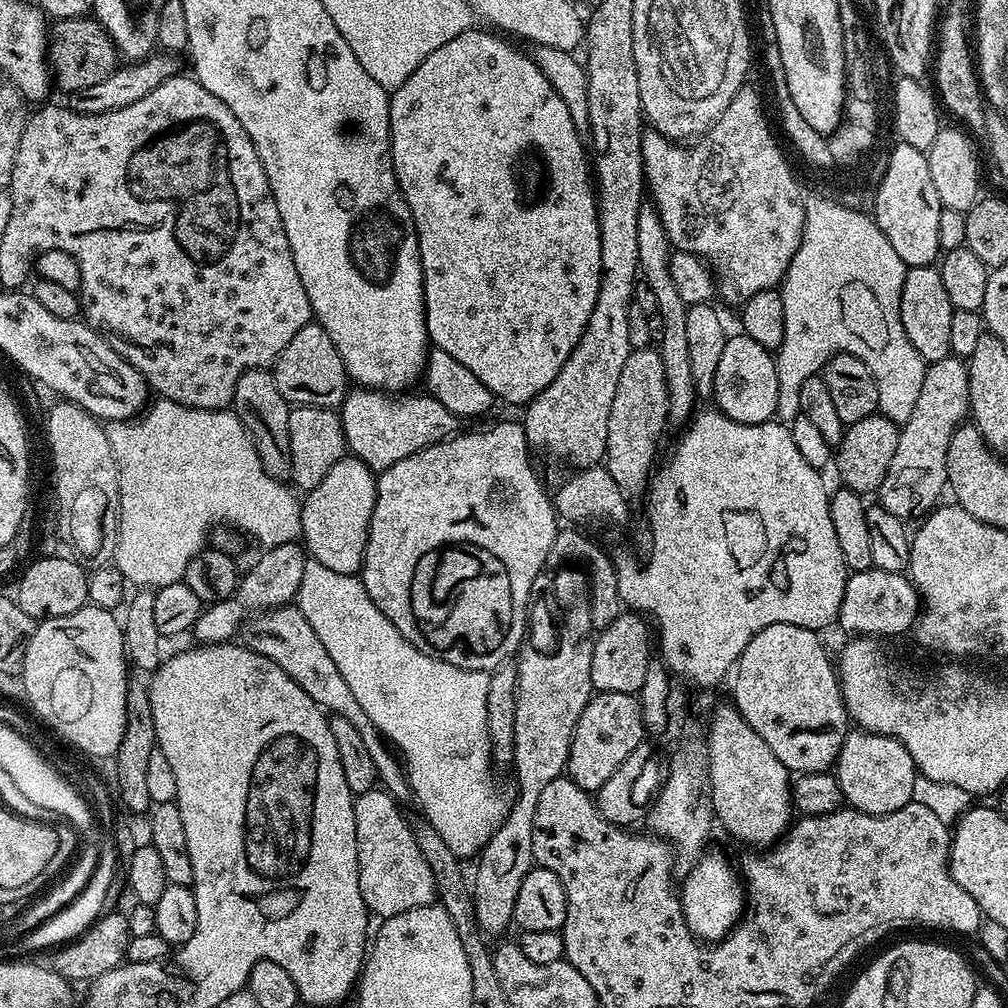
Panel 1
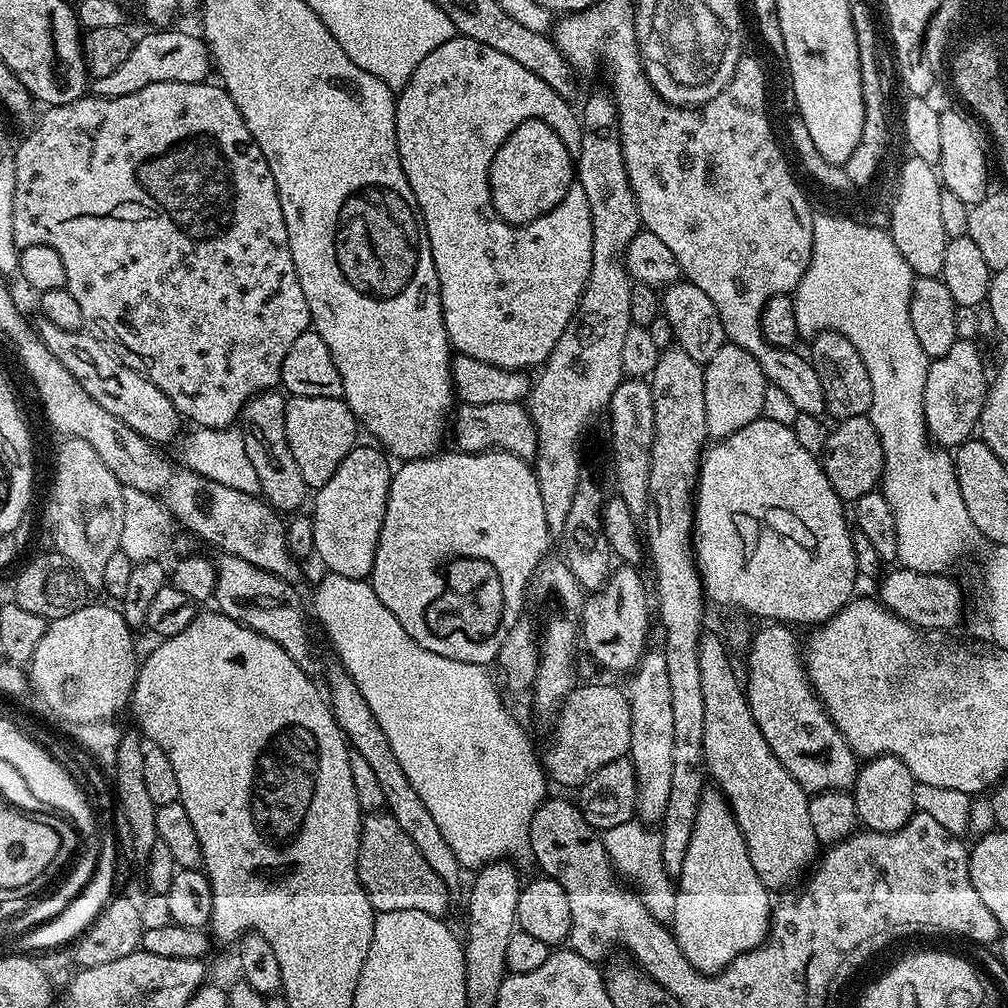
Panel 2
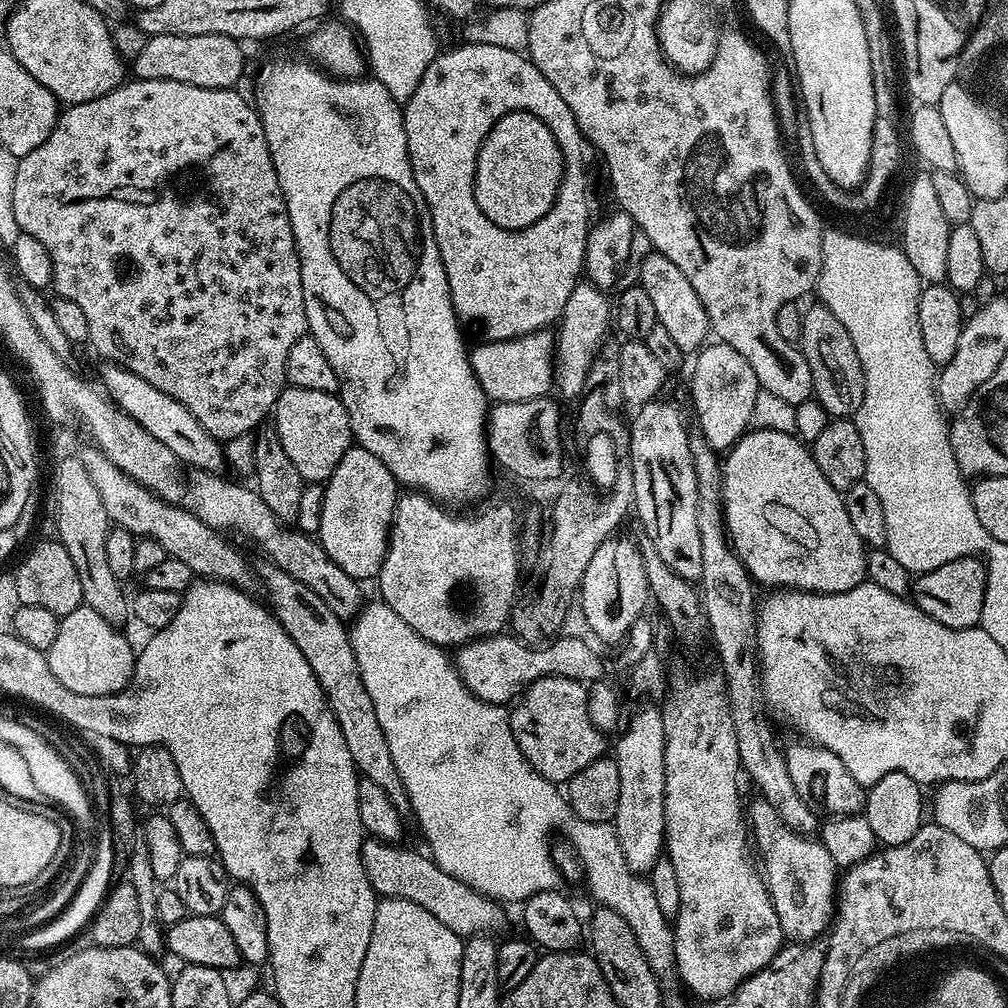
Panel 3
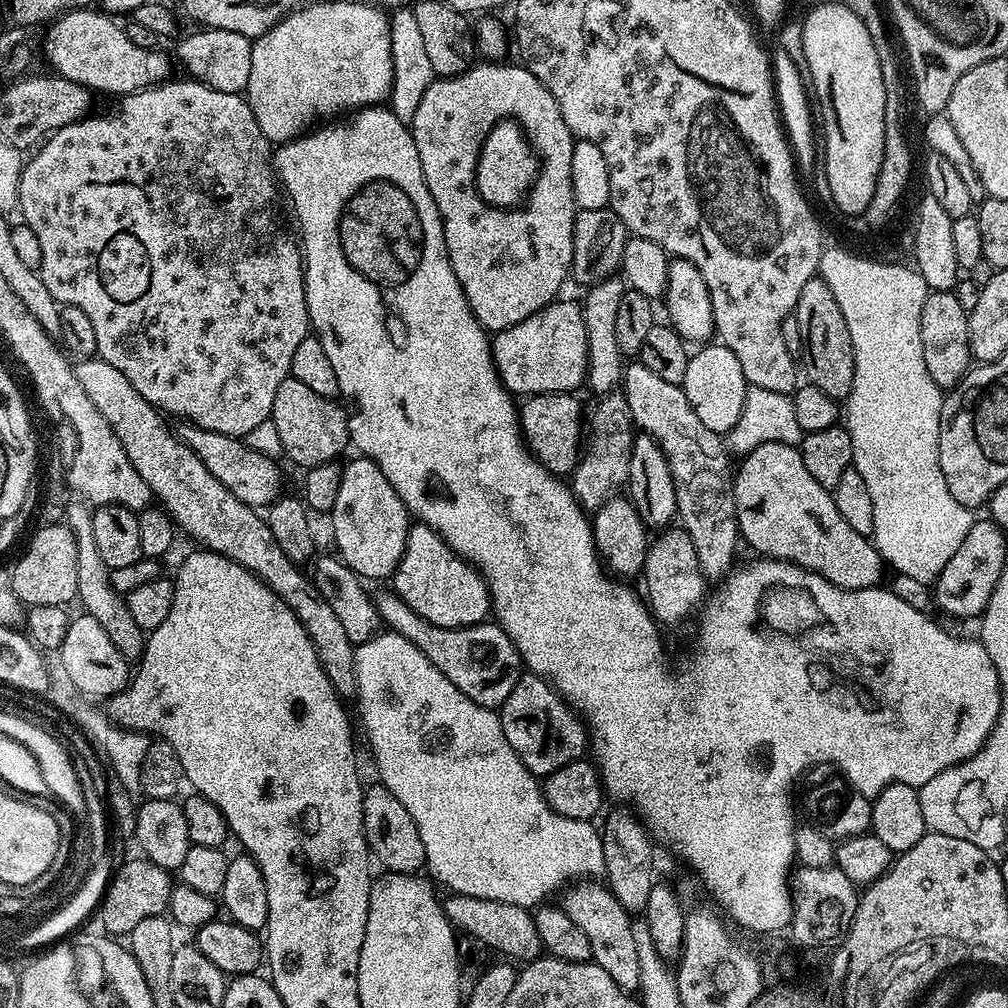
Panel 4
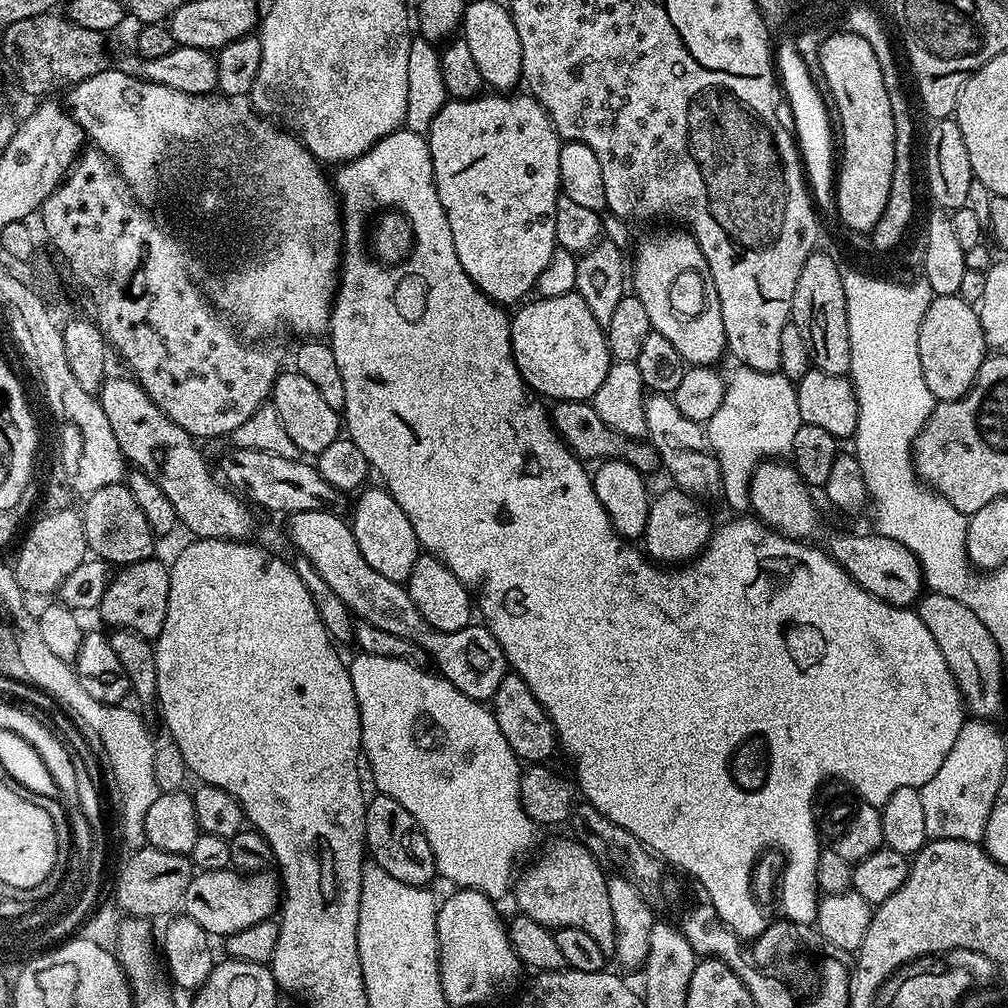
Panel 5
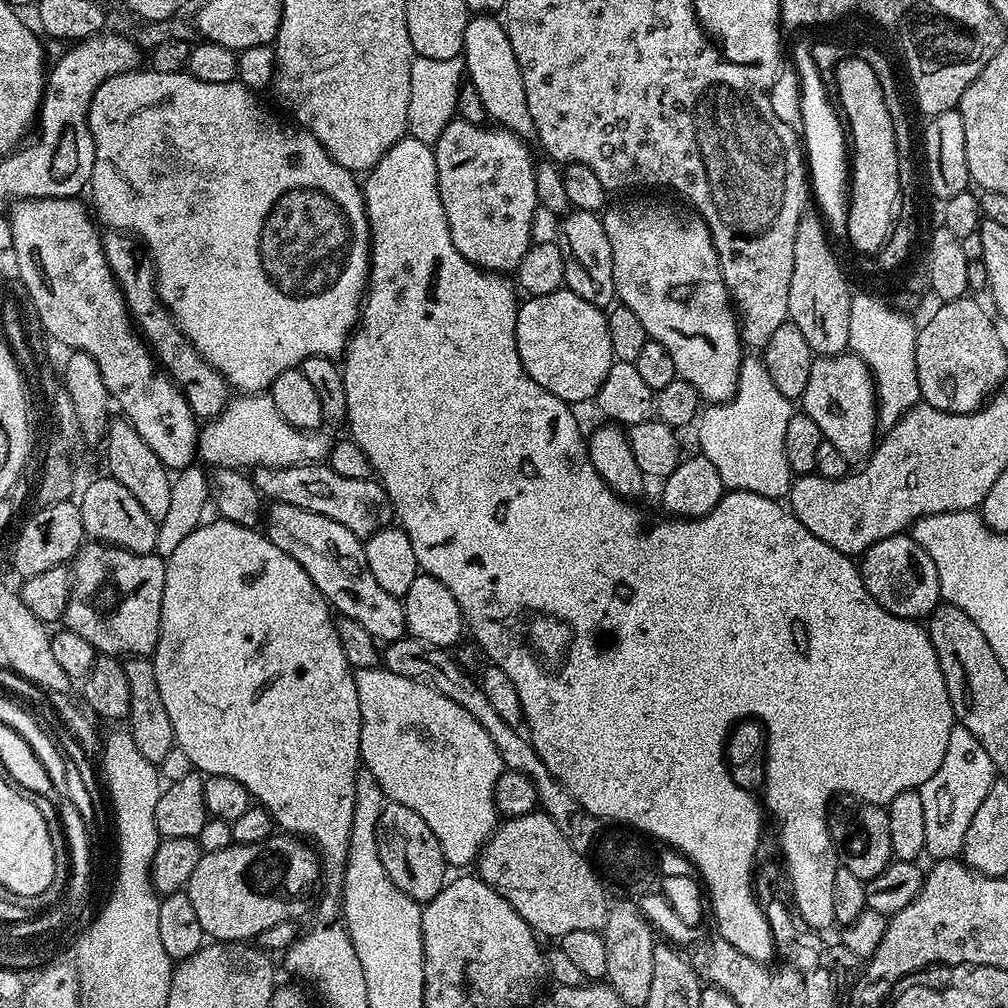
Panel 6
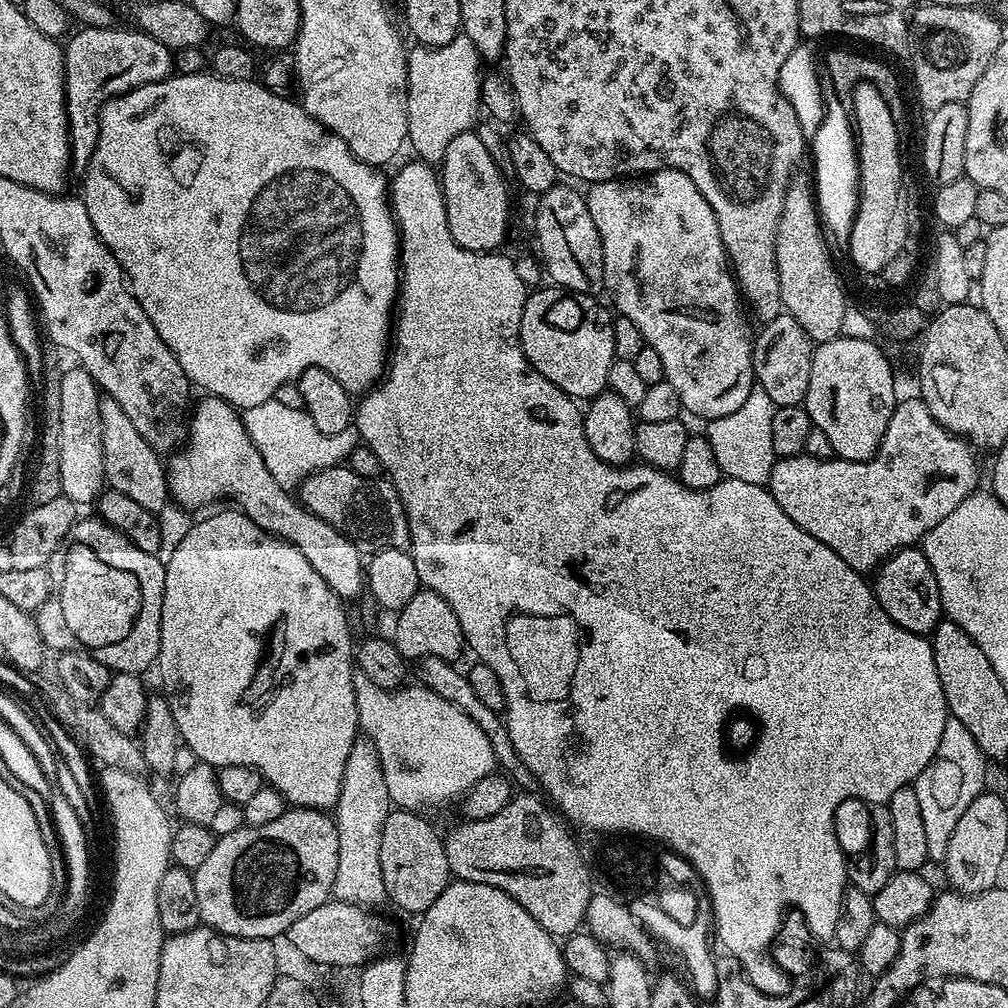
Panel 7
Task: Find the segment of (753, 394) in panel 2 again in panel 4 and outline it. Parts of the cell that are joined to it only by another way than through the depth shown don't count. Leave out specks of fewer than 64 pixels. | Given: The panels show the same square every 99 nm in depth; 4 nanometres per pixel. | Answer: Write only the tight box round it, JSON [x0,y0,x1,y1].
[682,342,750,434]

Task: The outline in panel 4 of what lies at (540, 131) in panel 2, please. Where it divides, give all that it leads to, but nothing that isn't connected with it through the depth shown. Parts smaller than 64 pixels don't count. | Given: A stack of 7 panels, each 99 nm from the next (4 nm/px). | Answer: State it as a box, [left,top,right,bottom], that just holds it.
[476,120,537,207]

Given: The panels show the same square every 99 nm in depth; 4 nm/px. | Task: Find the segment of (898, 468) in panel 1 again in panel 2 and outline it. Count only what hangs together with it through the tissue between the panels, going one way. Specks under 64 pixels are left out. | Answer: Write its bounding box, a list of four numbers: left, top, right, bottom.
[923,340,990,447]

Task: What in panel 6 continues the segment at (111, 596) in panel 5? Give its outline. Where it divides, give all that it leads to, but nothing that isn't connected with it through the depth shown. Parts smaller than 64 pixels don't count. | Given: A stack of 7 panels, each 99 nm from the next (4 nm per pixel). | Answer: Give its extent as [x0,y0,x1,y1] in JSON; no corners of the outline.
[66,542,164,657]

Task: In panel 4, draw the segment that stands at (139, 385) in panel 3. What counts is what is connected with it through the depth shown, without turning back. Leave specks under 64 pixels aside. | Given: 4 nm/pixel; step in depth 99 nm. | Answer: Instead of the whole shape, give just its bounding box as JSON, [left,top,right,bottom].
[174,422,280,510]

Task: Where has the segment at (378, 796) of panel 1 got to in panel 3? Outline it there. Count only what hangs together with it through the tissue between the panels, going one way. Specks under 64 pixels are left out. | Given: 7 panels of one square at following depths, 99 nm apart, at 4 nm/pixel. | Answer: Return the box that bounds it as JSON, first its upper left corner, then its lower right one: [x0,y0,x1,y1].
[362,838,504,938]

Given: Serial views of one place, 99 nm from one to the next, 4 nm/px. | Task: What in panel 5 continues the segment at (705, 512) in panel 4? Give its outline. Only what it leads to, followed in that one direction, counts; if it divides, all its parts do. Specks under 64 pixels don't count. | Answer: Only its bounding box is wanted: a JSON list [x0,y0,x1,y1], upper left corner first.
[645,394,721,498]

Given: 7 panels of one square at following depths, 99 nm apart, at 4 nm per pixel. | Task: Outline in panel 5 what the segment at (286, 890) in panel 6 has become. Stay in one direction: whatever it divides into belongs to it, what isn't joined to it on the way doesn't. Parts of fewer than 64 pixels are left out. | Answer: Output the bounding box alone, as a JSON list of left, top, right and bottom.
[182,867,282,938]

